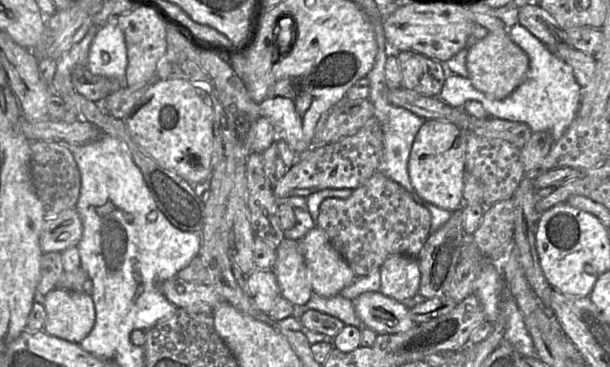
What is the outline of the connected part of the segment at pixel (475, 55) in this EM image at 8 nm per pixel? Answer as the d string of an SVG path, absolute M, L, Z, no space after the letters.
M508 29L489 32L467 55L468 78L473 86L492 99L504 99L524 81L529 69L528 55L509 36Z

